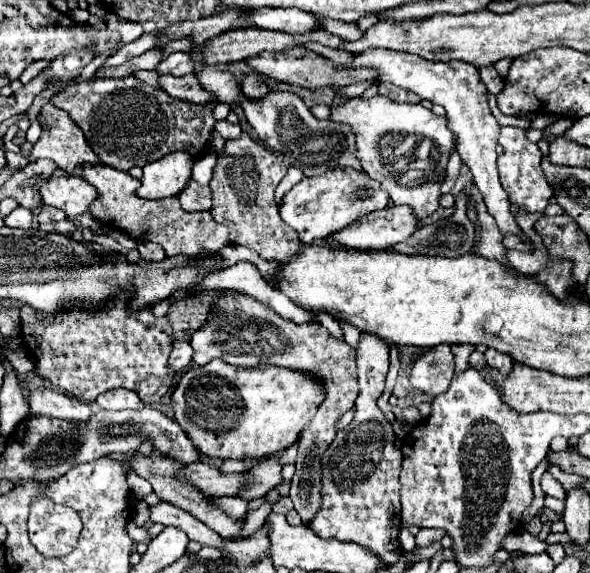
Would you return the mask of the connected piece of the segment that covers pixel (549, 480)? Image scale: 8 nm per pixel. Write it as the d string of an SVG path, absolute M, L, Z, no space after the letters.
M544 473L542 475L542 491L546 493L546 495L552 495L552 497L556 497L556 499L566 499L566 491L564 491L564 487L560 485L560 481L556 481L550 473Z

